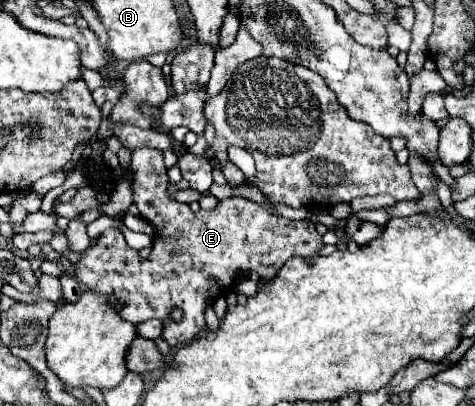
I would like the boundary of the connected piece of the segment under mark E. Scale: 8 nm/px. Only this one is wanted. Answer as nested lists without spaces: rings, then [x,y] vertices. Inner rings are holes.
[[[134,150],[132,170],[134,194],[146,198],[146,206],[142,204],[142,208],[158,210],[158,216],[164,216],[164,232],[168,236],[156,236],[150,256],[134,264],[134,254],[110,250],[110,232],[104,232],[80,252],[74,264],[74,278],[100,294],[114,292],[118,302],[126,304],[120,316],[128,322],[140,324],[150,318],[160,318],[164,322],[162,338],[170,346],[188,344],[206,332],[206,304],[234,290],[240,272],[256,272],[260,278],[270,280],[288,258],[310,258],[324,248],[322,234],[314,228],[314,222],[272,216],[266,208],[242,196],[224,198],[214,210],[192,212],[188,204],[180,204],[168,196],[168,176],[160,150]],[[174,308],[184,312],[180,322],[170,322]]]

